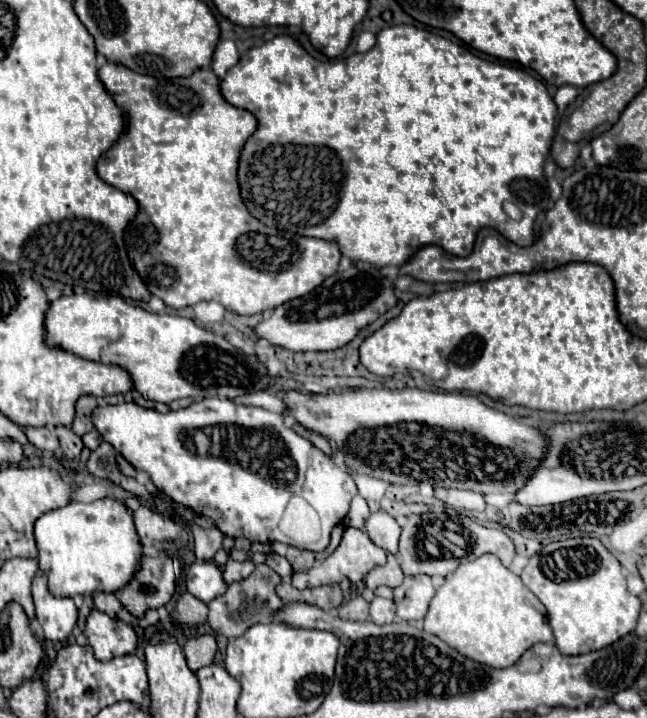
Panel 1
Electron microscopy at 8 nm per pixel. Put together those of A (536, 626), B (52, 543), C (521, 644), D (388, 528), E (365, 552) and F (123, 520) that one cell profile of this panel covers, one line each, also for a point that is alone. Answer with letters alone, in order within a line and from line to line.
A C
B F
D
E

